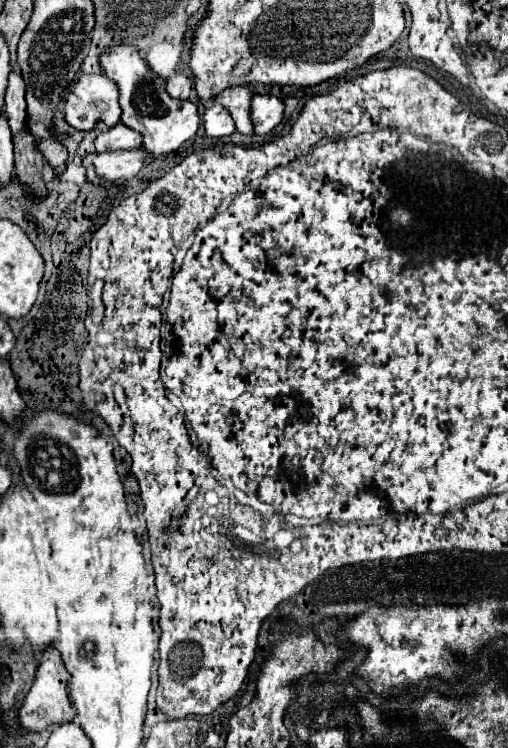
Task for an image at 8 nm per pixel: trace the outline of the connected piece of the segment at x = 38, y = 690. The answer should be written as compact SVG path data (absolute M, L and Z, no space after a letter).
M50 645L50 649L46 649L46 653L42 653L38 661L36 681L28 691L24 705L20 709L20 723L30 731L40 731L52 723L70 721L74 717L74 703L70 701L70 695L68 695L68 681L70 681L70 673L66 671L58 649Z

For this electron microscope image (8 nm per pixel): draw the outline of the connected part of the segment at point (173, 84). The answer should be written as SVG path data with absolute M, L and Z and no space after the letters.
M176 73L176 75L172 75L168 79L168 93L174 99L190 99L192 97L192 89L194 89L192 79L182 75L182 73Z

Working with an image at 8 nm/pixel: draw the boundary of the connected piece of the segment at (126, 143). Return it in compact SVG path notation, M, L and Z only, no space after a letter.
M118 123L114 129L108 129L96 137L96 151L116 151L116 149L136 149L142 145L142 135L126 129L126 125Z

